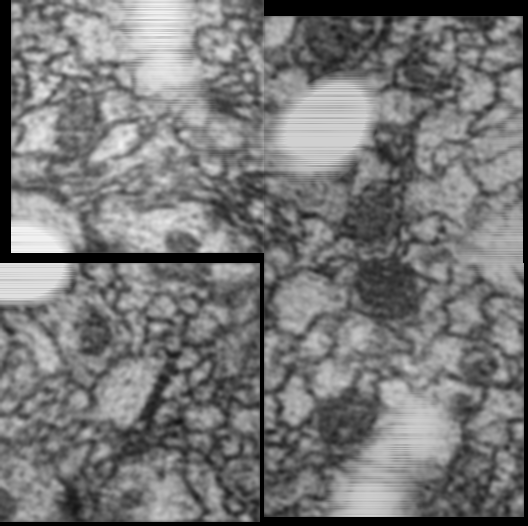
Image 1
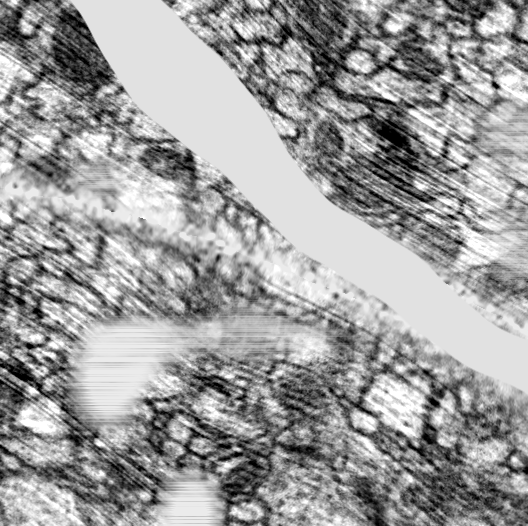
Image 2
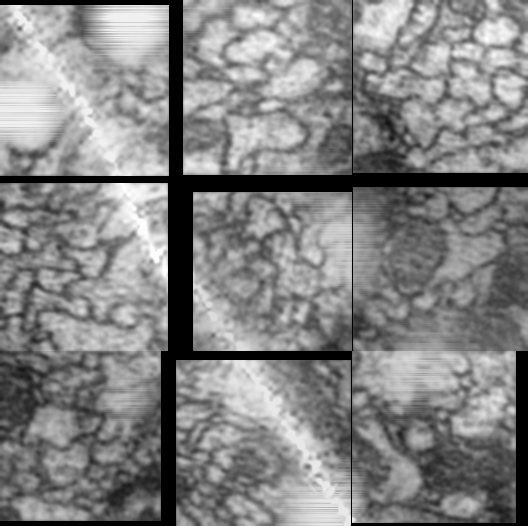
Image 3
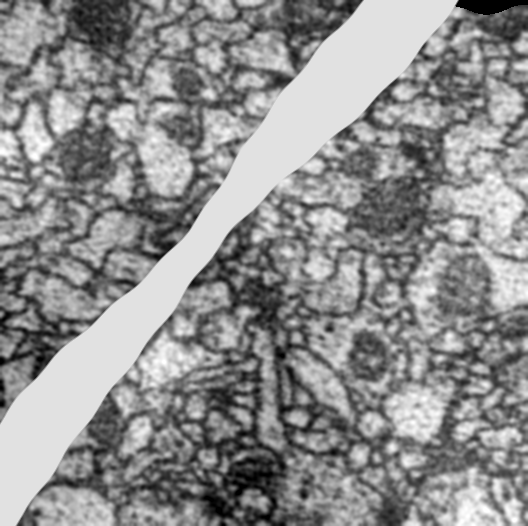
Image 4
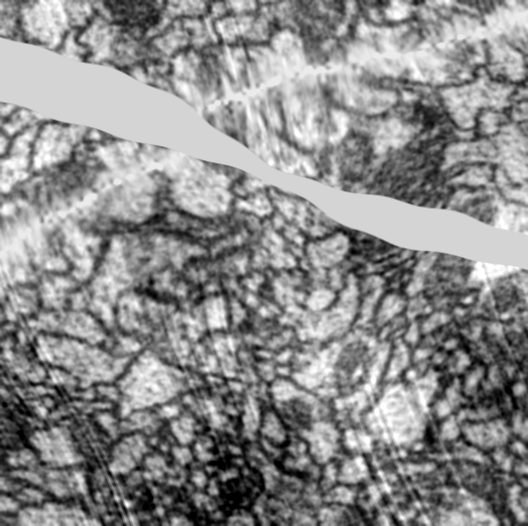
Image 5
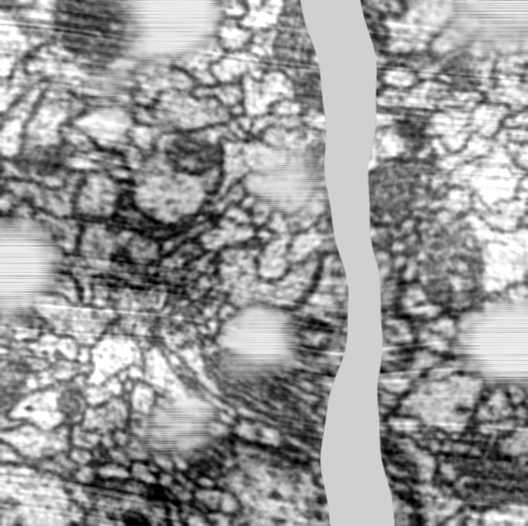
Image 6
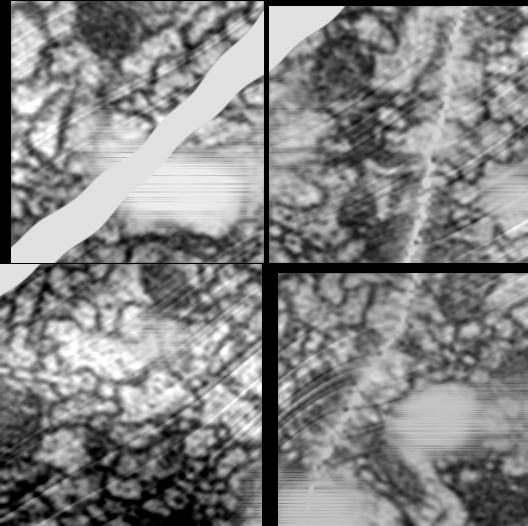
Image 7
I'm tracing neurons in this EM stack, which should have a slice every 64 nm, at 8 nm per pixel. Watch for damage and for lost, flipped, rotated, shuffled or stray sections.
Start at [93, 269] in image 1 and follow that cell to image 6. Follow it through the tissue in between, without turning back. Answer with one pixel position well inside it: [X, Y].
[416, 302]

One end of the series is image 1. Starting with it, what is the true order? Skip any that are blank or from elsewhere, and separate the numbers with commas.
1, 4, 5, 2, 6, 7, 3

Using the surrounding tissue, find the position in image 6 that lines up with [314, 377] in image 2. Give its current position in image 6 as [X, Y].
[260, 374]

